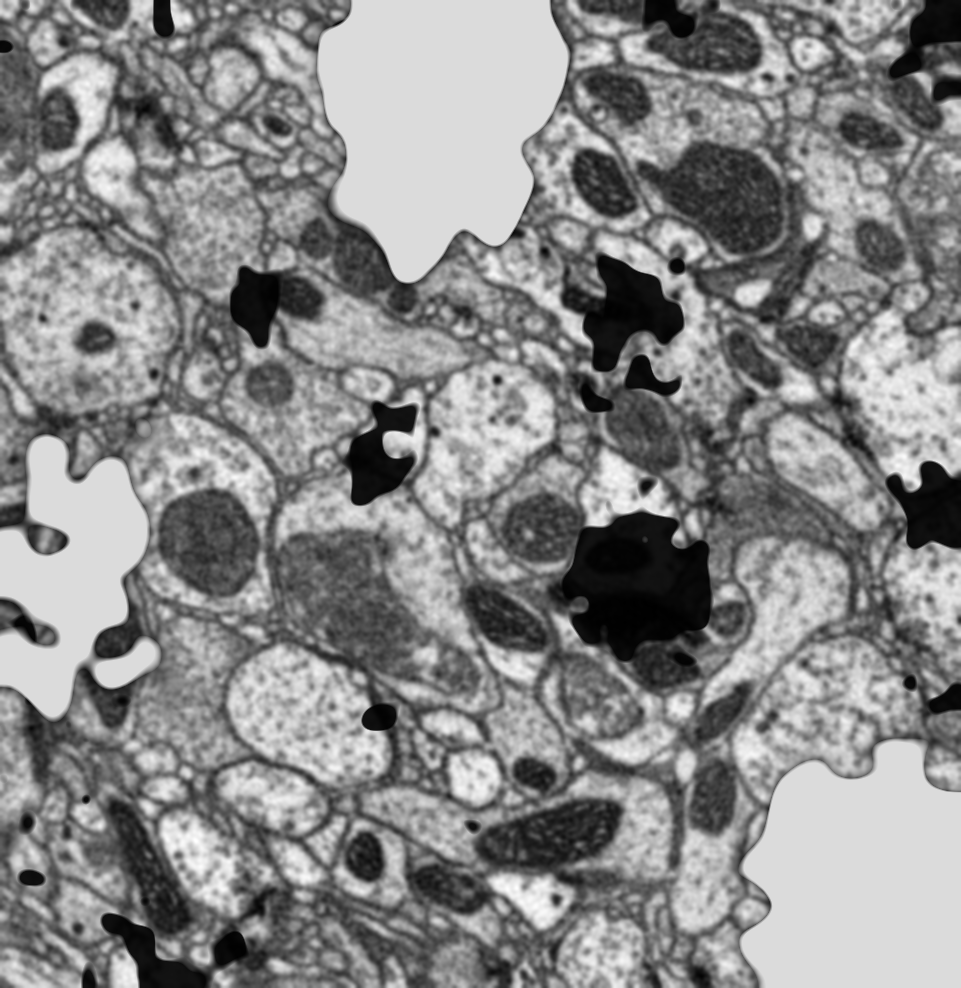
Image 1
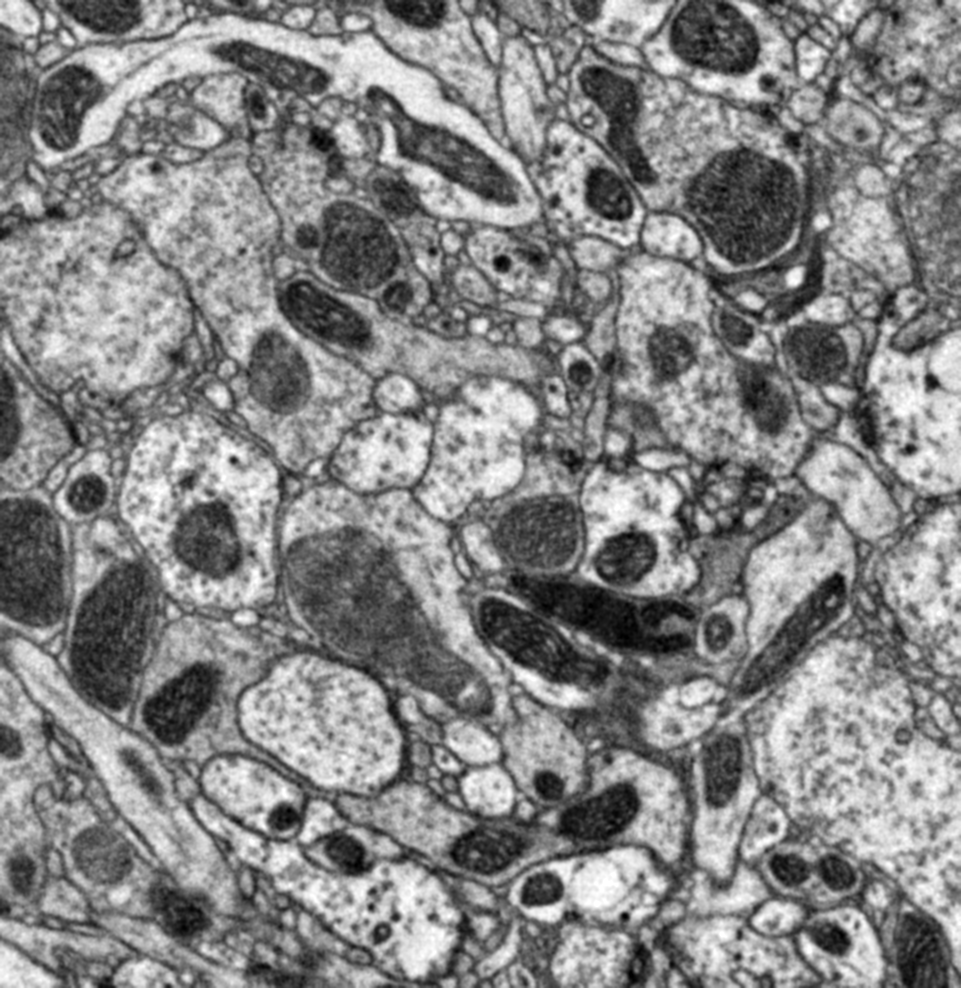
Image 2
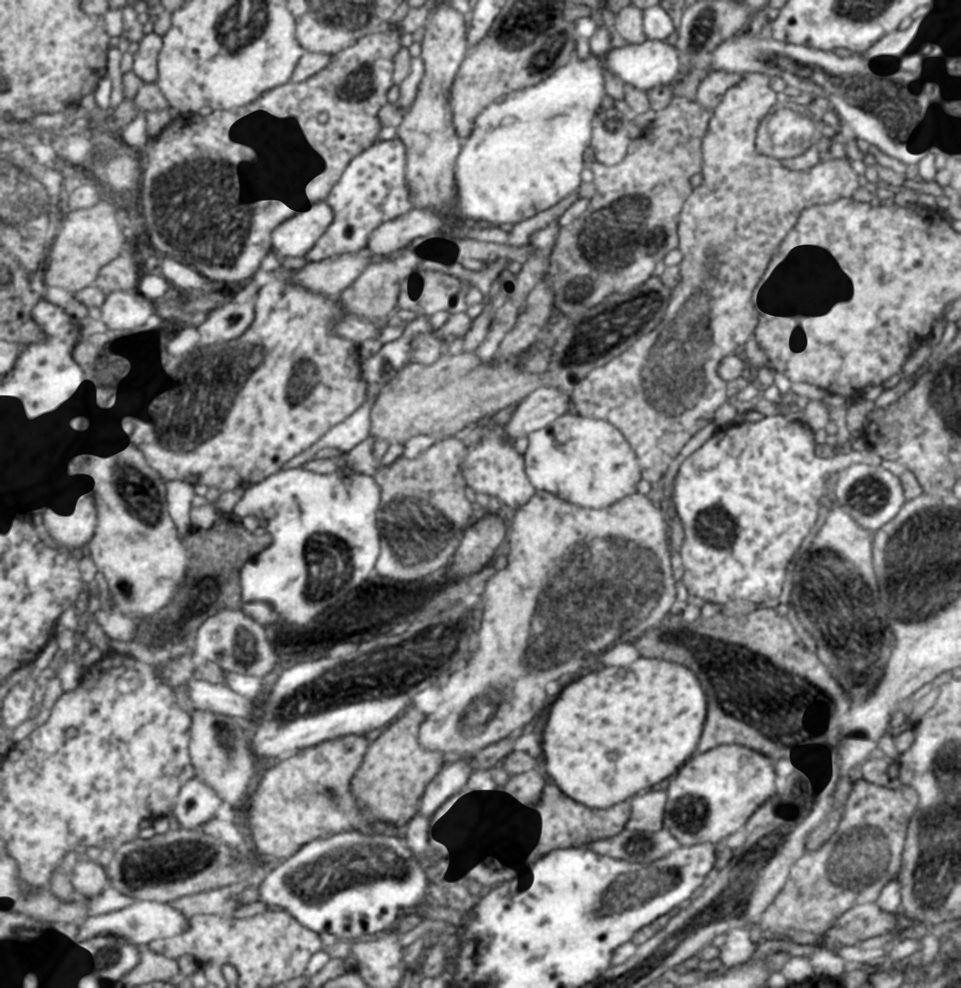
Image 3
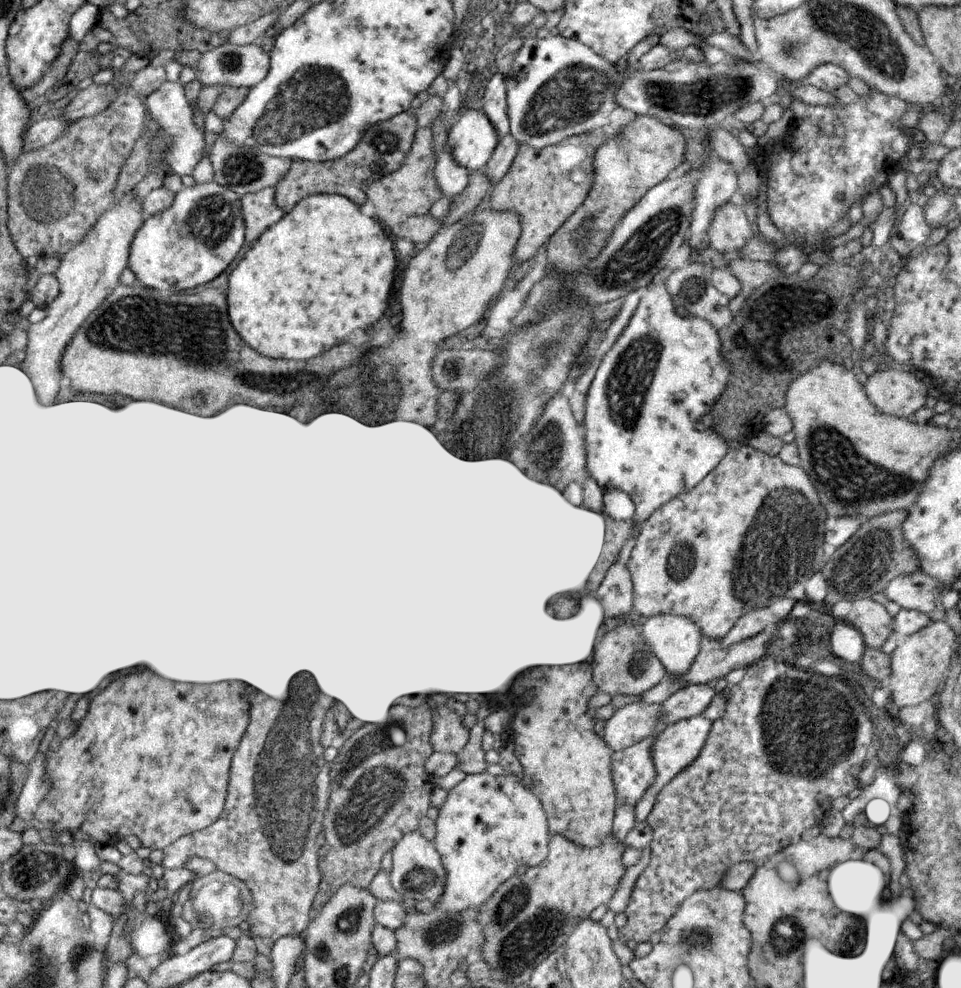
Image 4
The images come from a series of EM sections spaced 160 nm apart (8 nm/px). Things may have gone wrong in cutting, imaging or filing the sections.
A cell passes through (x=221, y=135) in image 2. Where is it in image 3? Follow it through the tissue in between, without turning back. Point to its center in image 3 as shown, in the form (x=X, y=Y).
(x=786, y=130)

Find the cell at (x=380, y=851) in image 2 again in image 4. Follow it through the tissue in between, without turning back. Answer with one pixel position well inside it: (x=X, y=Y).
(x=247, y=170)

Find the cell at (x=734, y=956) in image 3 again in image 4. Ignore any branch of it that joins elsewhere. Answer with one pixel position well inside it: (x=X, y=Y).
(x=169, y=105)

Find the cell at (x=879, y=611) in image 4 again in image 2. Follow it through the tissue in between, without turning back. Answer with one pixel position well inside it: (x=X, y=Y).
(x=828, y=310)

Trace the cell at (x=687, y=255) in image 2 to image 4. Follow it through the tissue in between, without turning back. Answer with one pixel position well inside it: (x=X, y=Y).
(x=675, y=745)

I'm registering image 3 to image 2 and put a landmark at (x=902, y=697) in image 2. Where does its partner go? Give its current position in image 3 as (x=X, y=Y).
(x=58, y=697)

